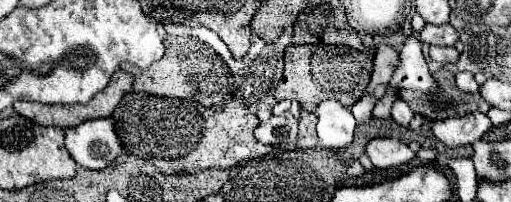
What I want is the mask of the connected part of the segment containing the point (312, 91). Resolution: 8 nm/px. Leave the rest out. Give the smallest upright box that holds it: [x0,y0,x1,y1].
[275,47,375,109]

